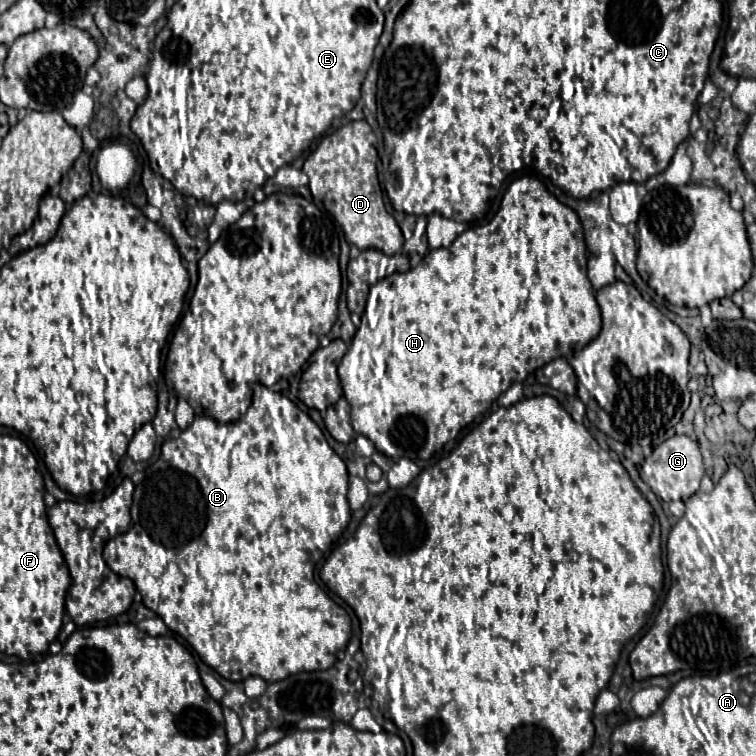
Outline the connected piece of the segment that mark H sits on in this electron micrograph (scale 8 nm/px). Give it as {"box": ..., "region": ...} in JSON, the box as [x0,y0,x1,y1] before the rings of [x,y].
{"box":[337,176,601,460],"region":[[[533,176],[517,178],[505,192],[499,212],[485,226],[469,228],[449,248],[431,250],[419,266],[391,274],[371,286],[361,323],[353,342],[339,362],[337,374],[340,384],[351,404],[351,424],[357,434],[367,436],[375,448],[389,458],[411,458],[411,460],[429,460],[437,450],[441,450],[449,440],[475,420],[475,416],[485,414],[493,400],[497,400],[513,382],[523,382],[531,372],[543,368],[553,358],[566,357],[569,351],[583,348],[593,340],[601,330],[601,312],[595,302],[595,290],[587,278],[587,246],[583,240],[583,226],[579,216],[561,204],[547,188]]]}

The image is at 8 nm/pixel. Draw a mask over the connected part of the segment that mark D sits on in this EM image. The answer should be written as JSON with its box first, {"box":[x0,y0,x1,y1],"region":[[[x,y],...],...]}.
{"box":[302,120,403,256],"region":[[[365,120],[349,122],[319,142],[317,150],[305,160],[302,170],[309,178],[308,186],[313,200],[321,202],[335,216],[349,244],[357,246],[359,250],[379,248],[391,256],[401,250],[403,234],[393,216],[389,216],[385,210],[377,176],[378,154],[373,148],[375,142],[376,135]]]}

